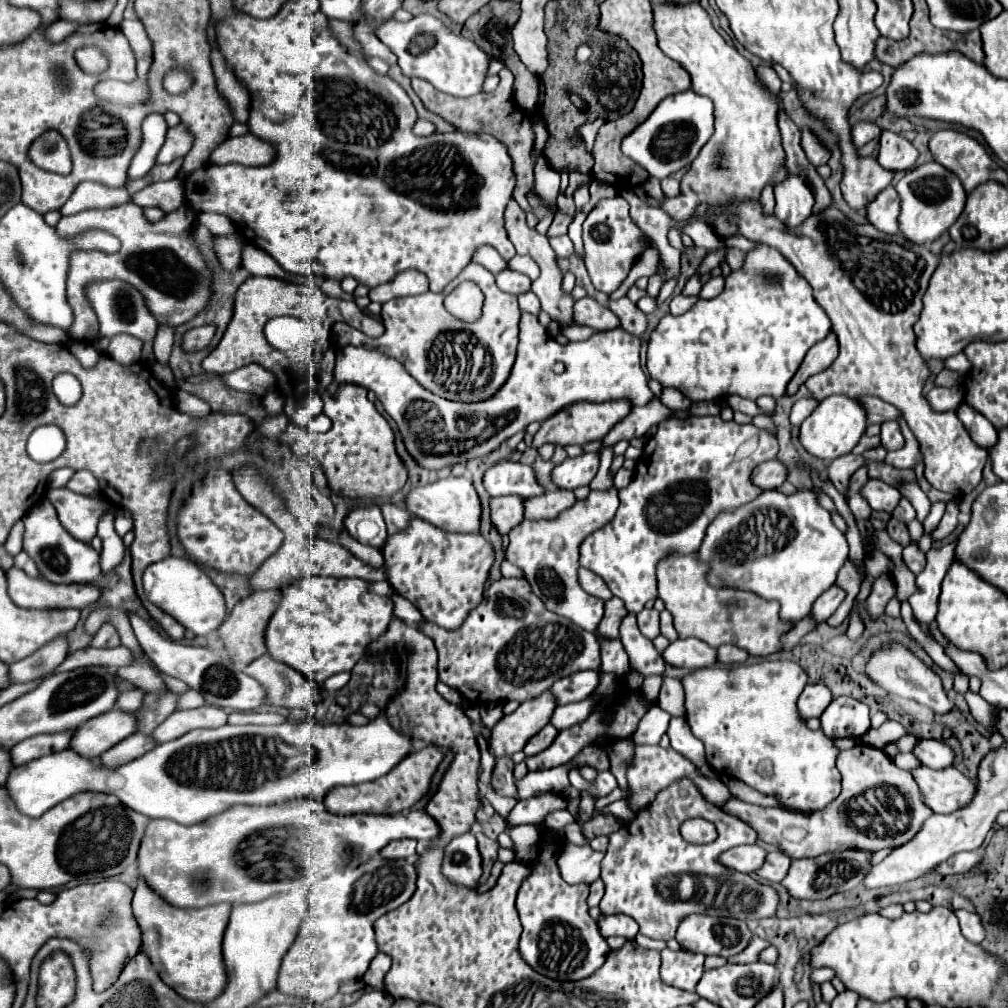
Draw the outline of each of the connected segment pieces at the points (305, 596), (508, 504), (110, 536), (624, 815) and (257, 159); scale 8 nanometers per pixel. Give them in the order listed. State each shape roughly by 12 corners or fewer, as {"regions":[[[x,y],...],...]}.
{"regions":[[[300,577],[268,653],[322,683],[392,619],[364,579]],[[492,497],[492,523],[506,535],[524,521],[522,497]],[[117,509],[100,517],[100,565],[110,571],[121,563],[125,546],[114,528]],[[626,800],[608,805],[600,813],[614,813],[627,823],[637,813],[630,809]],[[248,133],[228,137],[212,151],[216,165],[268,165],[268,141]]]}

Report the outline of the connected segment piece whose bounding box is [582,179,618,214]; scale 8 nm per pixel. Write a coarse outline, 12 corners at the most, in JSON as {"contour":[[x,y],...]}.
{"contour":[[596,179],[591,183],[588,214],[600,200],[618,195],[615,185]]}

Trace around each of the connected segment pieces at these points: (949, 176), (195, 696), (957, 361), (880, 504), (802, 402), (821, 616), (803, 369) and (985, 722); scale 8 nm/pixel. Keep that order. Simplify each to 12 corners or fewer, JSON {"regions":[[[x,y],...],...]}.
{"regions":[[[936,161],[896,181],[904,239],[930,245],[960,217],[966,191]],[[196,691],[180,695],[178,711],[196,709],[204,705],[204,699]],[[964,353],[944,361],[946,369],[966,373],[970,361]],[[880,479],[860,493],[874,511],[892,513],[902,493]],[[798,399],[790,411],[792,427],[816,409],[814,399]],[[832,585],[814,601],[810,615],[816,623],[826,619],[842,603],[844,593]],[[830,331],[804,357],[788,383],[788,395],[836,359],[836,335]],[[966,693],[972,717],[990,733],[996,705]]]}

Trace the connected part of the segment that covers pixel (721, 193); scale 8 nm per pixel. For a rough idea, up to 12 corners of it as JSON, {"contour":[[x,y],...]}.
{"contour":[[700,3],[654,5],[664,55],[712,99],[716,129],[680,195],[676,221],[756,199],[788,173],[778,101]]}

